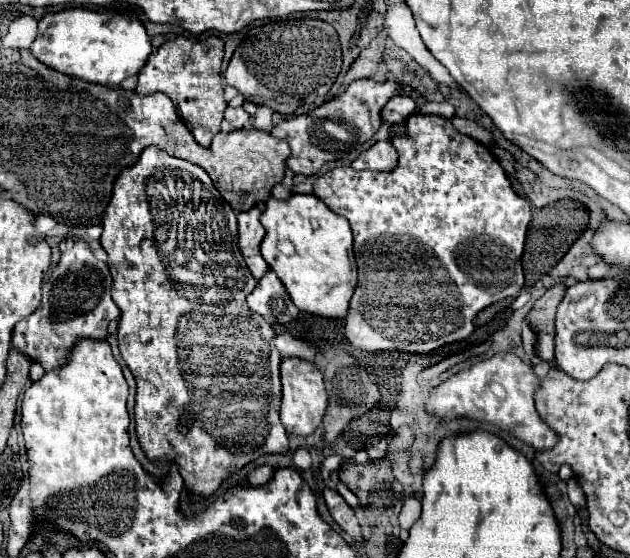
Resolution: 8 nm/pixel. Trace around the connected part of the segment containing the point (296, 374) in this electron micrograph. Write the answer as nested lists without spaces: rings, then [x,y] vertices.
[[[285,357],[281,363],[281,381],[283,381],[283,401],[281,401],[281,423],[287,433],[293,435],[311,435],[325,415],[325,407],[329,403],[329,395],[323,385],[321,373],[315,369],[313,363],[303,359]]]

